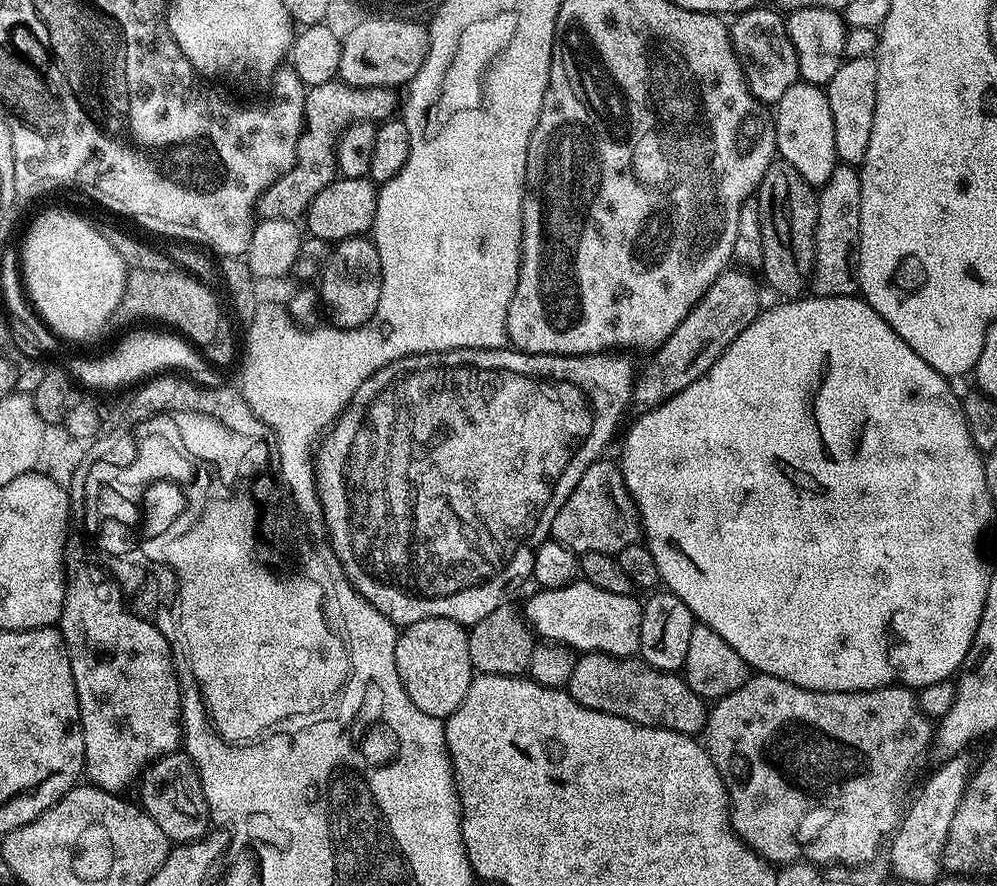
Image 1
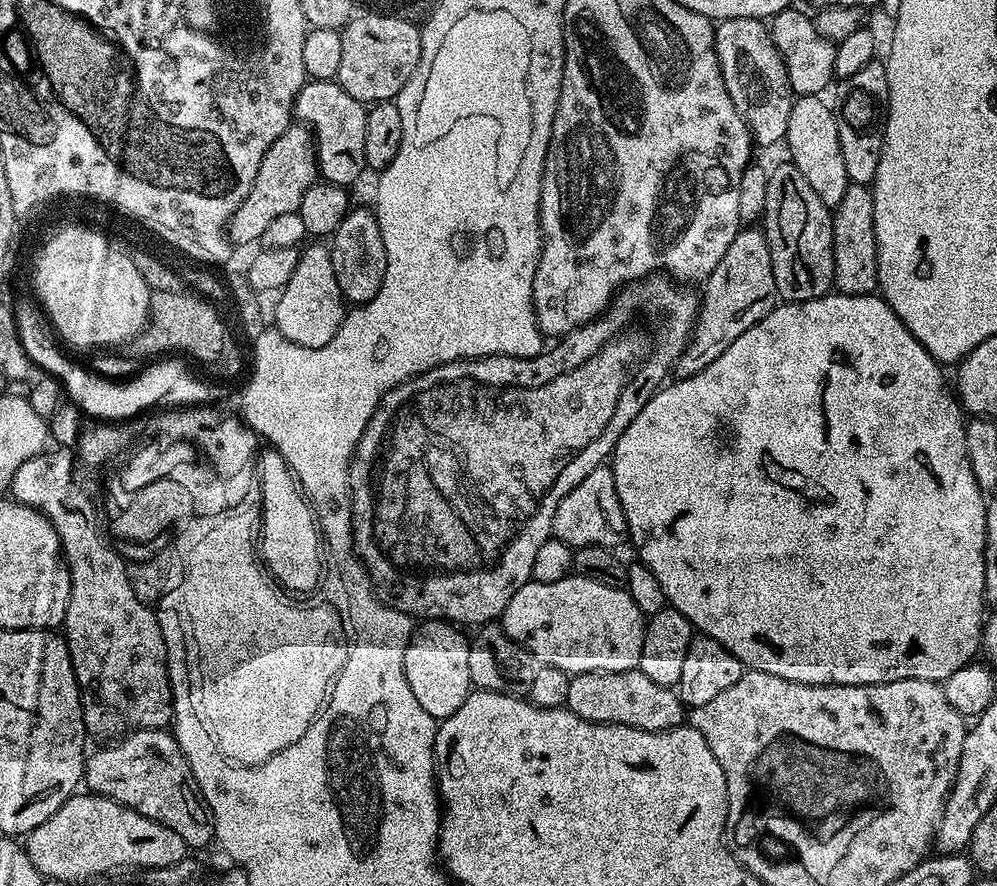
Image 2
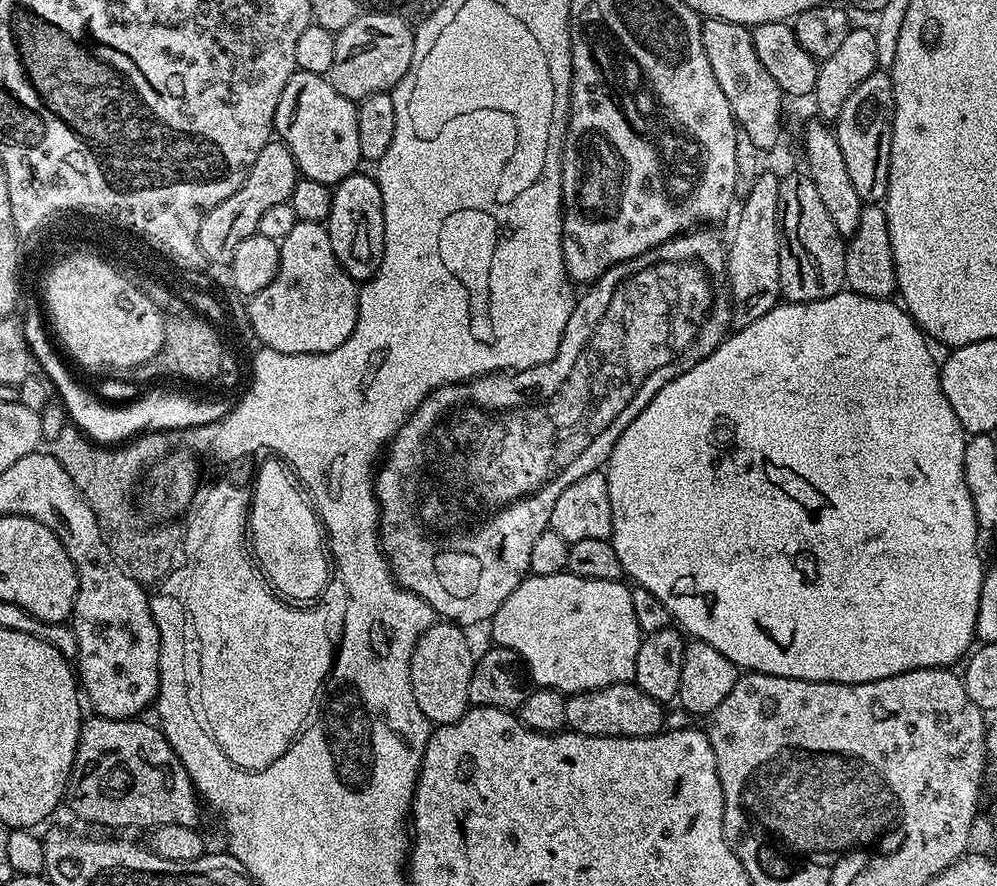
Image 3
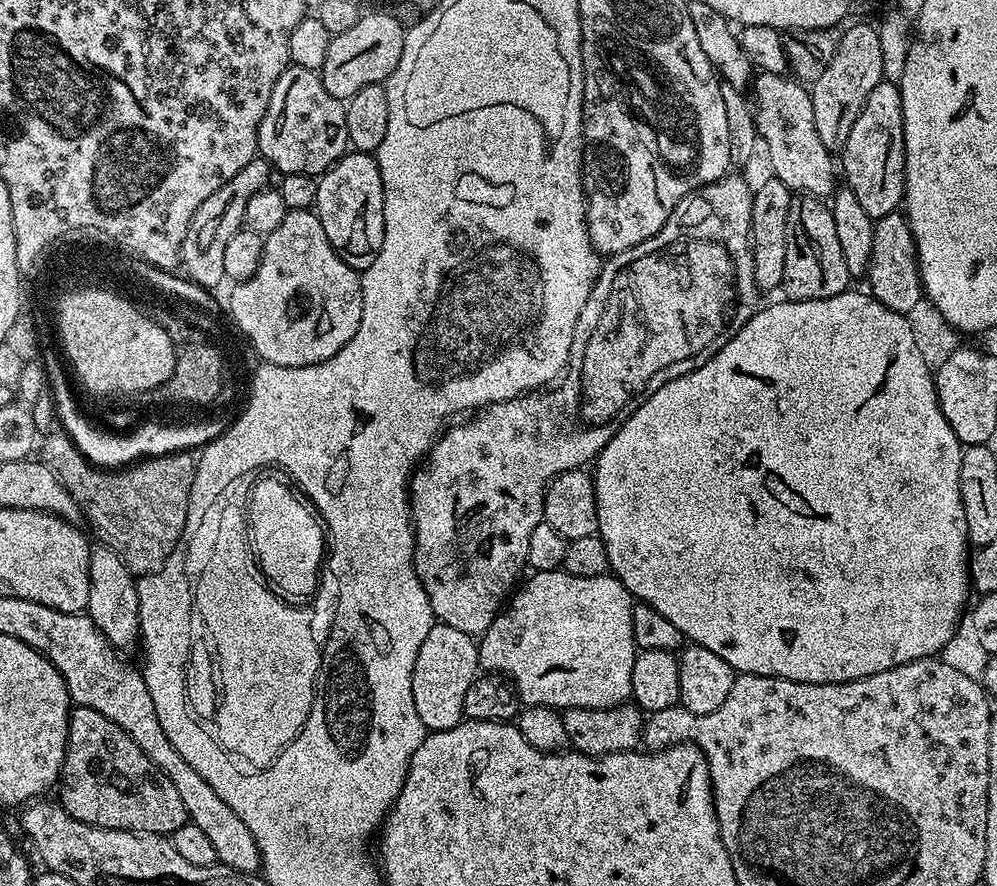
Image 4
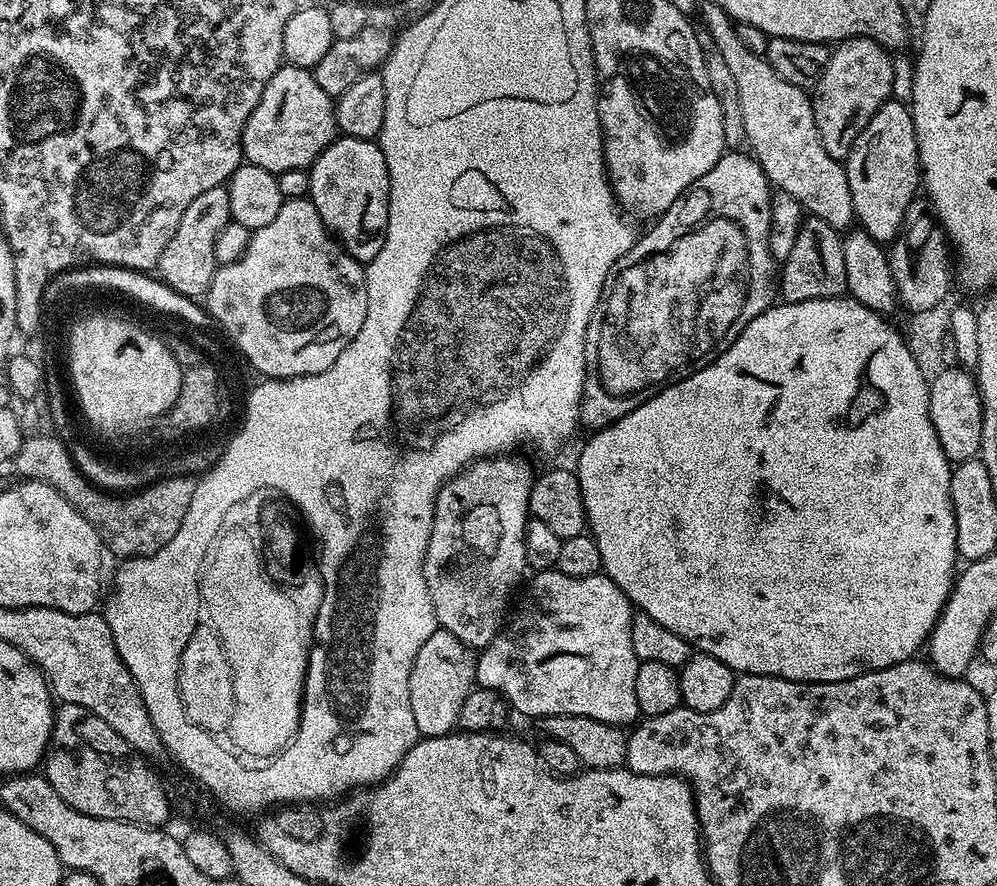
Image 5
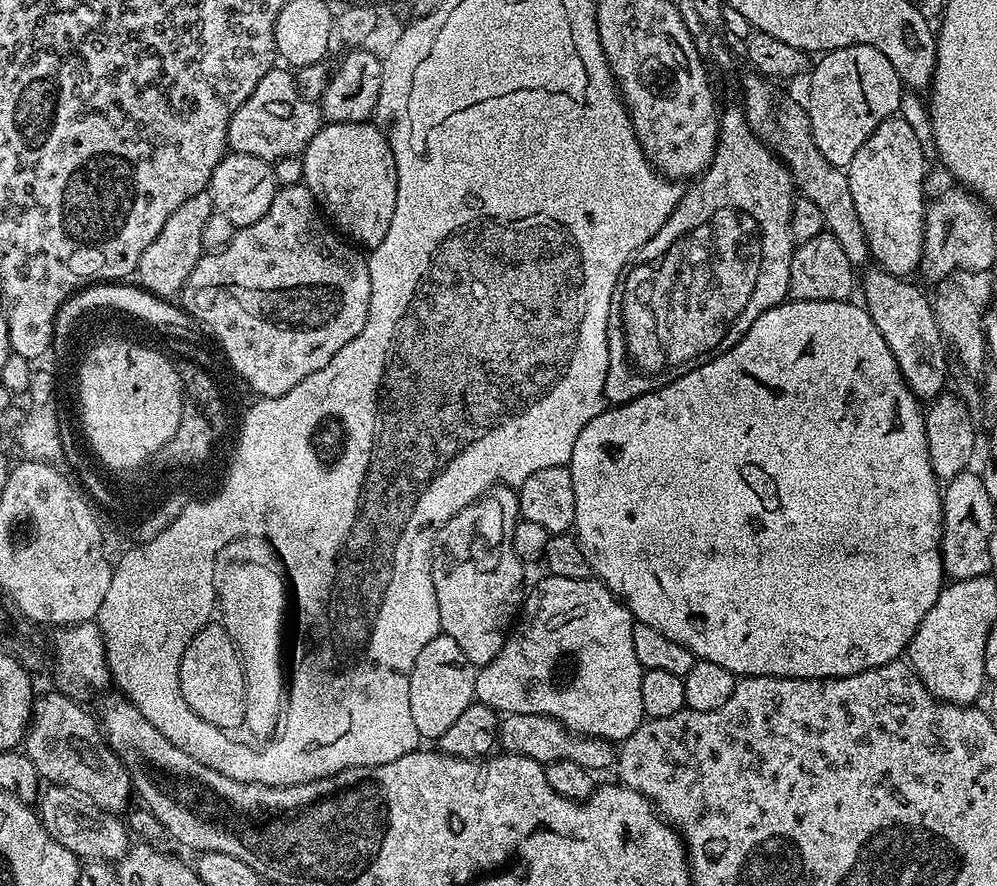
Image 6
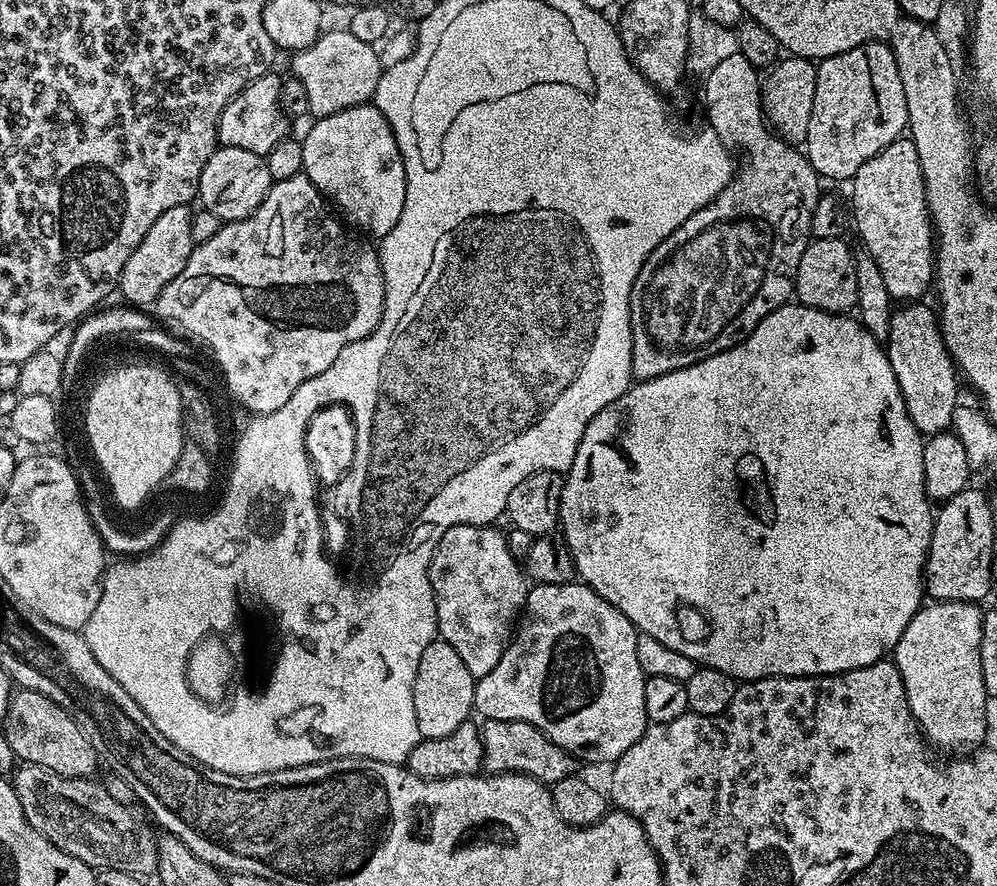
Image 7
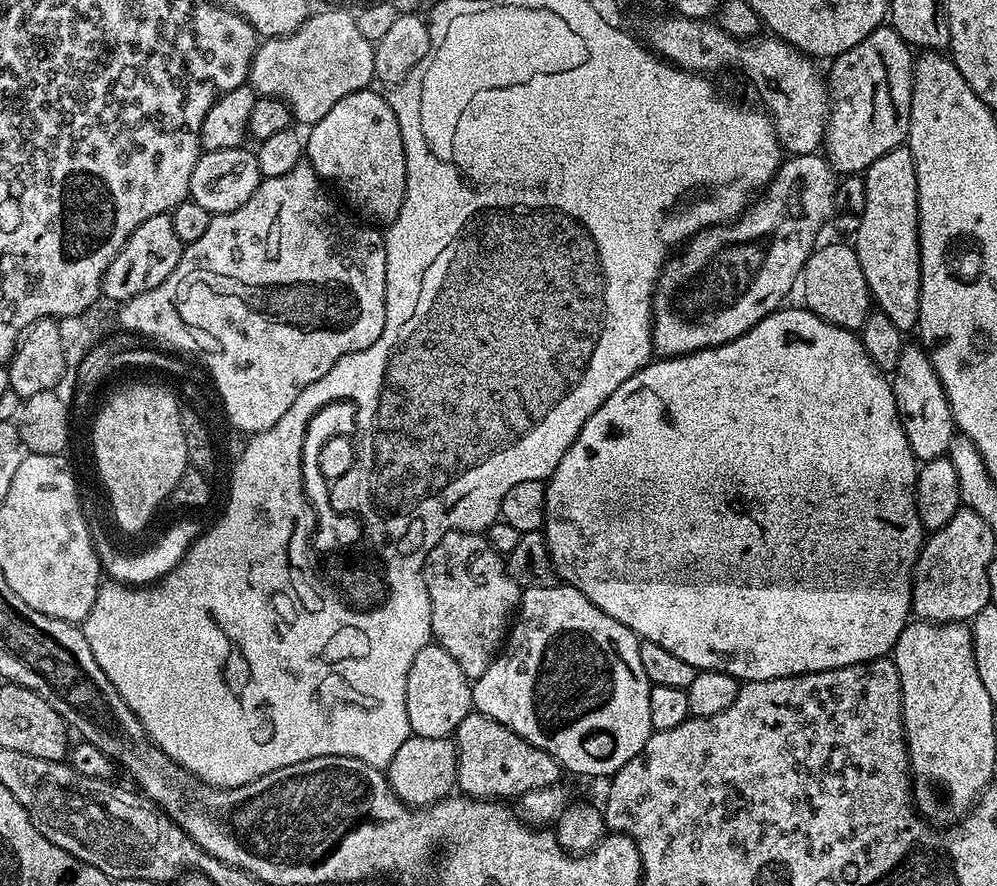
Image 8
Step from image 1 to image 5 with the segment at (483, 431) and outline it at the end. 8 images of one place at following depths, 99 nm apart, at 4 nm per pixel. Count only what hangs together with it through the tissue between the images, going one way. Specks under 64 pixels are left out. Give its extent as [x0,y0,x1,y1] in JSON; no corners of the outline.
[424,150,778,650]

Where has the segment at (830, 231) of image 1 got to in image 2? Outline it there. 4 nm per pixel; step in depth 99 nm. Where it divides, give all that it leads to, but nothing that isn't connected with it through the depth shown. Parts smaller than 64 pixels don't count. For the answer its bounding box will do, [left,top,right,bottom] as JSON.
[832,183,878,296]

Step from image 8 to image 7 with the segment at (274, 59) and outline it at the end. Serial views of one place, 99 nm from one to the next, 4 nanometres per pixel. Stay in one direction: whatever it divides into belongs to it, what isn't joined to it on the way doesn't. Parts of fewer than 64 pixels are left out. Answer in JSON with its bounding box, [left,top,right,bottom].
[291,27,380,118]

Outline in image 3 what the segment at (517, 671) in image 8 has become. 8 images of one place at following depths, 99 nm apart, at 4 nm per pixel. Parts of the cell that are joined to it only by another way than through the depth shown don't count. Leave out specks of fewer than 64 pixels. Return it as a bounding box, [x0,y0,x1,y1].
[492,570,642,694]

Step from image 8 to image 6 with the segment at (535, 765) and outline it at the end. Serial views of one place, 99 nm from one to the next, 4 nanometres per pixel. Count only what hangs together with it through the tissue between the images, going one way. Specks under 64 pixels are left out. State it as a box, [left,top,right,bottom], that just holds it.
[498,712,618,774]

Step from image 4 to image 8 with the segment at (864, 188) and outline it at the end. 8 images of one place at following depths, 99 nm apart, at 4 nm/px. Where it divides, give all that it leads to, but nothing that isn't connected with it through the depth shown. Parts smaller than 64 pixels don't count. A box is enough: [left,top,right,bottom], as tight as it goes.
[854,146,922,334]

